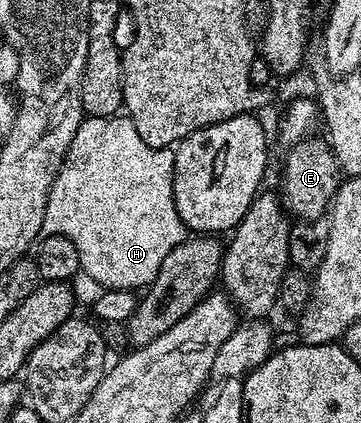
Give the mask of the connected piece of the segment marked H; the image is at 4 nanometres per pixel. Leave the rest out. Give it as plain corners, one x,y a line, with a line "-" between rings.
124,115
91,116
82,119
79,130
65,155
65,163
53,177
53,189
47,198
43,229
71,238
79,250
81,272
89,275
102,289
141,290
152,284
163,258
186,239
187,229
179,218
173,197
172,147
152,148
139,138
132,120

